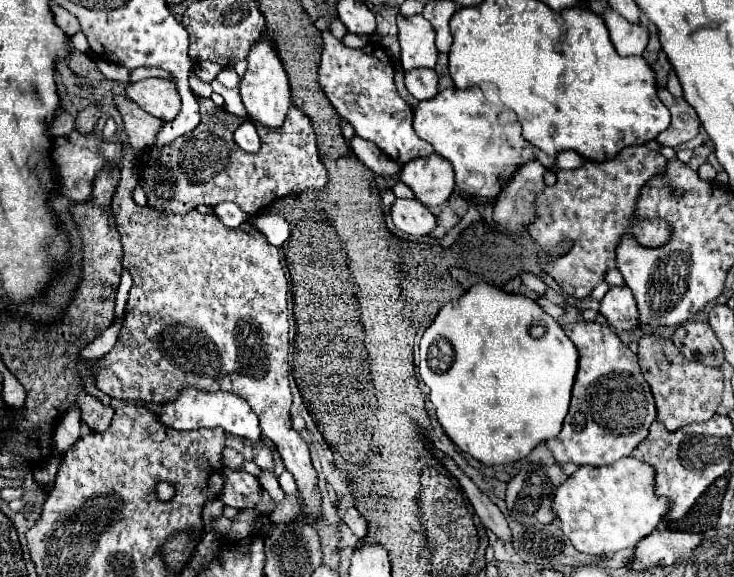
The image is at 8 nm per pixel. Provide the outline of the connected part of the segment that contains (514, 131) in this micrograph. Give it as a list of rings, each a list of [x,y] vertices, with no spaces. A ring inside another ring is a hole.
[[[477,86],[469,90],[447,88],[433,100],[419,102],[415,108],[413,128],[419,138],[427,140],[435,148],[439,156],[453,164],[455,184],[463,192],[481,198],[495,198],[525,162],[539,160],[547,170],[555,168],[555,158],[547,156],[539,148],[533,148],[533,144],[523,138],[523,130],[515,112],[507,110],[511,120],[503,126],[499,124],[501,112],[505,112],[505,106],[489,102],[483,90]]]

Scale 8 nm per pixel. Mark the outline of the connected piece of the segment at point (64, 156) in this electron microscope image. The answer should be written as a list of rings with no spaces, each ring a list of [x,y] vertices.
[[[71,132],[67,136],[59,136],[53,146],[53,160],[57,164],[57,174],[61,176],[61,194],[73,198],[75,202],[87,202],[93,194],[93,180],[97,172],[109,168],[119,170],[121,166],[121,144],[119,142],[105,142],[91,134]]]

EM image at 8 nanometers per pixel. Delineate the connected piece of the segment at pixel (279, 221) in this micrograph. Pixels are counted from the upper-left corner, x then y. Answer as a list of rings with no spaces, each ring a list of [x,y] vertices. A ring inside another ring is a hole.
[[[265,214],[265,216],[257,218],[257,228],[267,236],[269,244],[273,244],[273,246],[281,246],[289,238],[289,224],[281,216]]]

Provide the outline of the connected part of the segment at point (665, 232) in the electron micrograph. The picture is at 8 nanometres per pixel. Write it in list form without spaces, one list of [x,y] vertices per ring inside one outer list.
[[[639,220],[631,228],[645,246],[659,246],[669,238],[669,228],[663,220]]]

